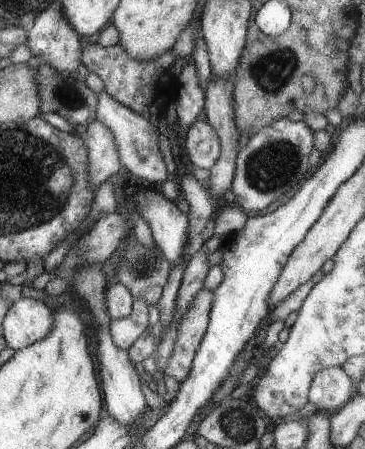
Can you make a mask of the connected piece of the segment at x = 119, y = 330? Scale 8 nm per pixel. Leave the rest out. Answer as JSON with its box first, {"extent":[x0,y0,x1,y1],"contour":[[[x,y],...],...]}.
{"extent":[108,296,148,350],"contour":[[[136,296],[132,301],[131,312],[128,316],[120,319],[111,319],[108,328],[111,340],[116,348],[127,350],[140,334],[144,334],[148,323],[148,304]]]}

